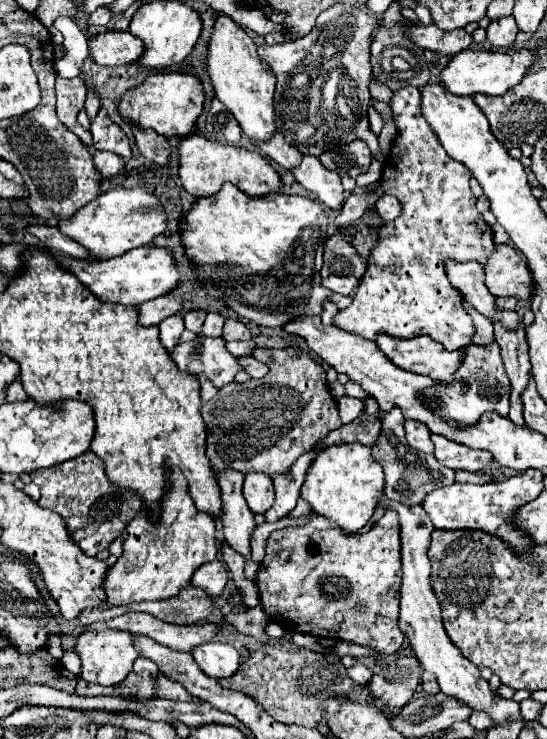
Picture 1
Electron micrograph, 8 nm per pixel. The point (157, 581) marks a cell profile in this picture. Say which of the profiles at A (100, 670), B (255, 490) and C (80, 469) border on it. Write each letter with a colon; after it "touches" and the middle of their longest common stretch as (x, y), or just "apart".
A: apart
B: apart
C: touches (129, 523)

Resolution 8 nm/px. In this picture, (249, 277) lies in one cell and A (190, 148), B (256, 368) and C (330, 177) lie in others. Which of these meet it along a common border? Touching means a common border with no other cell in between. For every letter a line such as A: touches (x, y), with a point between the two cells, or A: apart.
A: touches (239, 190)
B: apart
C: touches (321, 203)

